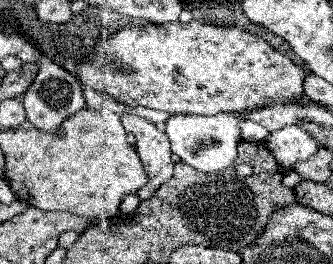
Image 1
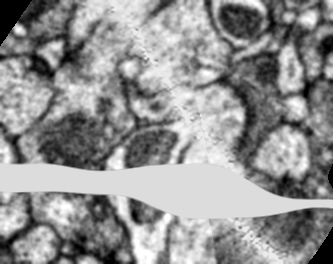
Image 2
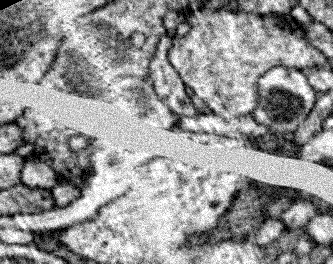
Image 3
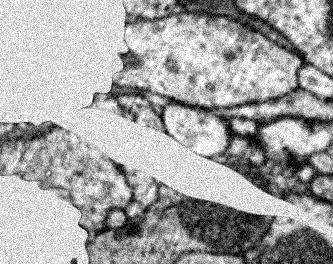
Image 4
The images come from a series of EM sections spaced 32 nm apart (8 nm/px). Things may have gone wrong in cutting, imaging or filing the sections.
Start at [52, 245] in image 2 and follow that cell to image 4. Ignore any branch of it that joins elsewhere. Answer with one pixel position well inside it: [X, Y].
[330, 189]

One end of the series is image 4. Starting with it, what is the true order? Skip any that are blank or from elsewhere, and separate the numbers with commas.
4, 1, 3, 2

